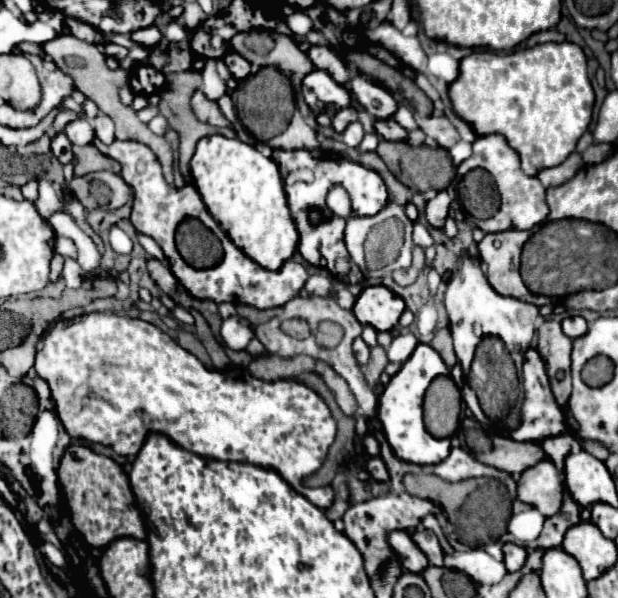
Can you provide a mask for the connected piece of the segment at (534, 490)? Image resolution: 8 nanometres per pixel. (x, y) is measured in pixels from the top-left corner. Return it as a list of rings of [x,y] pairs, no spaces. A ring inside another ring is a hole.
[[[542,460],[542,464],[528,468],[522,472],[518,484],[518,498],[538,508],[546,518],[560,512],[564,484],[554,462]]]

